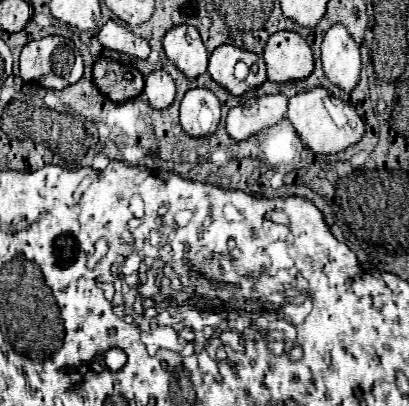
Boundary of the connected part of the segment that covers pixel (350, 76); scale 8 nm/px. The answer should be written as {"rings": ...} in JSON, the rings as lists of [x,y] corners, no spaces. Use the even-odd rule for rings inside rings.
{"rings":[[[342,24],[326,30],[322,40],[322,66],[326,78],[338,88],[350,92],[360,78],[360,52]]]}

